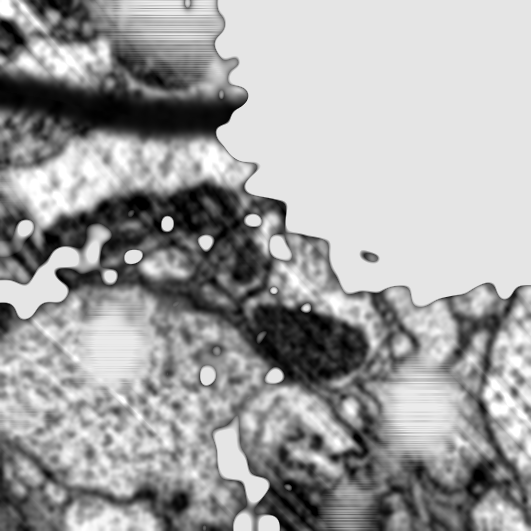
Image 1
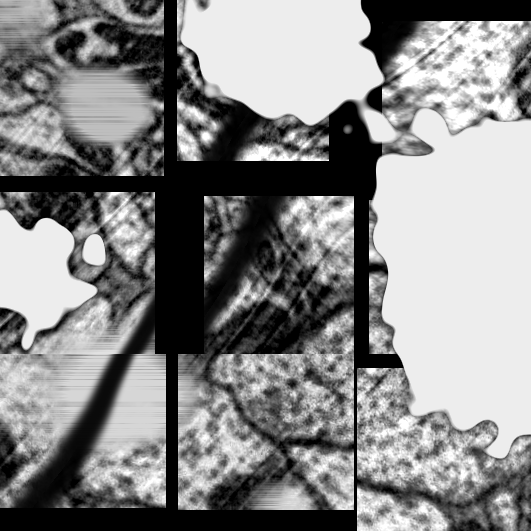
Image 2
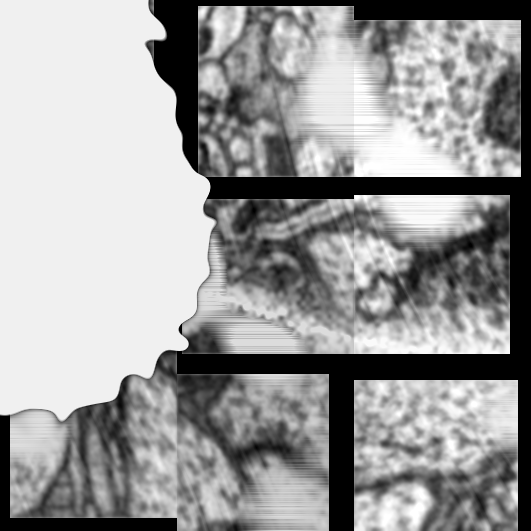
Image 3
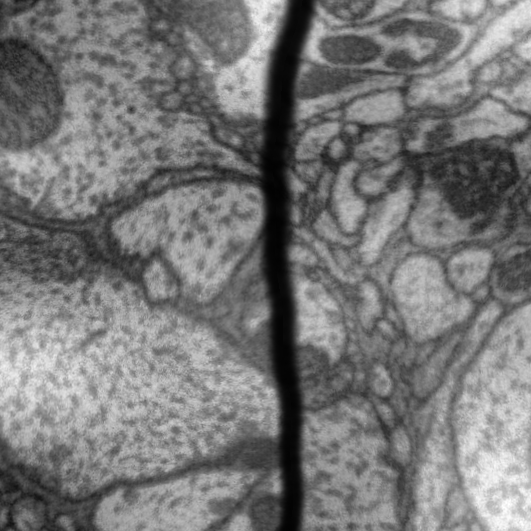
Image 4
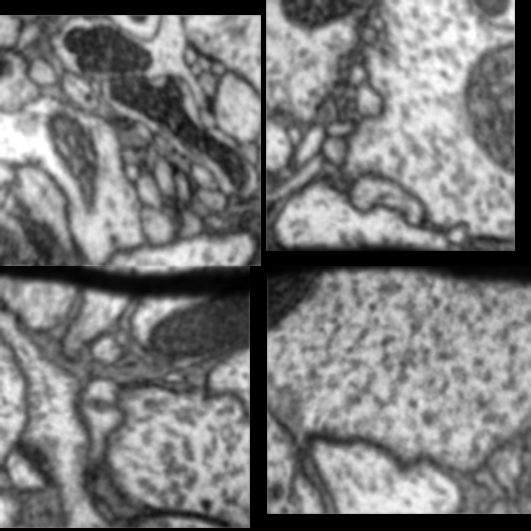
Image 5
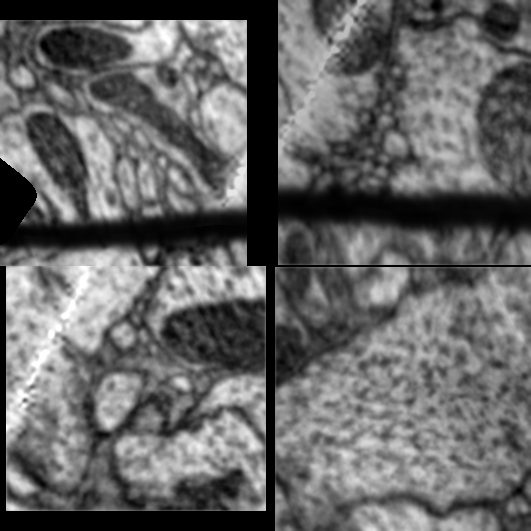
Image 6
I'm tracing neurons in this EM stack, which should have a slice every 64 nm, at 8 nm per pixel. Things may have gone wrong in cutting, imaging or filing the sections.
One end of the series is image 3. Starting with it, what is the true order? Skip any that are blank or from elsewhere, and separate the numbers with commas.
3, 4, 2, 5, 6, 1

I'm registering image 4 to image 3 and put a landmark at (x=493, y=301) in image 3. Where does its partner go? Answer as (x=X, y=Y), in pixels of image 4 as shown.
(x=48, y=270)

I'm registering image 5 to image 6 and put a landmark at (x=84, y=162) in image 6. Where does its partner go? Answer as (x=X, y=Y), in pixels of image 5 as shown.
(x=97, y=153)

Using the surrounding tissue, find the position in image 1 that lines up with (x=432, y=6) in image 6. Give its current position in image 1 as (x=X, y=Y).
(x=77, y=14)

